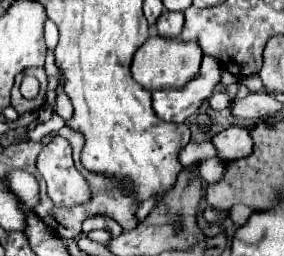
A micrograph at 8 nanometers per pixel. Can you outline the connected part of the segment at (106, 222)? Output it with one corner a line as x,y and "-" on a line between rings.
92,217
92,219
86,219
84,225
82,225
82,231
90,233
94,229
104,229
104,231
110,233
110,237
116,237
116,235
122,233
122,227
114,219
110,219
110,217

